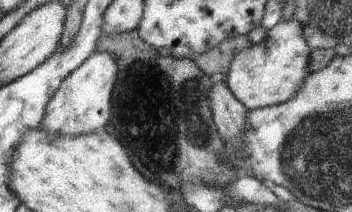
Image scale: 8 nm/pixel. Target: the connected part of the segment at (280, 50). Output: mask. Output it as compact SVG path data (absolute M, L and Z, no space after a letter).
M295 19L280 21L269 29L263 43L236 53L227 72L226 85L248 111L290 101L309 73L311 52L301 23Z

